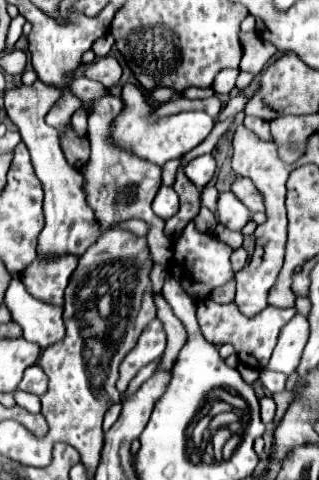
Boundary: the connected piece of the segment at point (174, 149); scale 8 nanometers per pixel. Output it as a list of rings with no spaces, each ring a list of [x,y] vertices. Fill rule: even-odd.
[[[131,84],[123,86],[123,102],[125,102],[125,110],[113,124],[115,126],[113,140],[119,146],[129,148],[137,156],[151,160],[159,166],[163,166],[167,160],[181,158],[185,152],[193,150],[197,144],[201,144],[209,136],[215,124],[215,120],[207,112],[179,112],[175,116],[161,118],[151,126],[145,126],[145,96],[139,96],[139,88]]]

